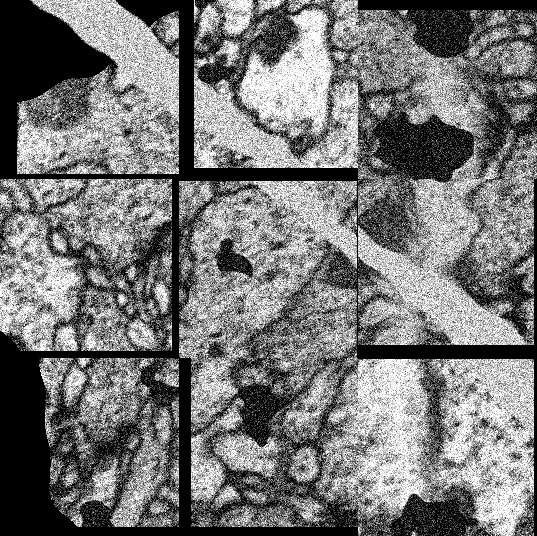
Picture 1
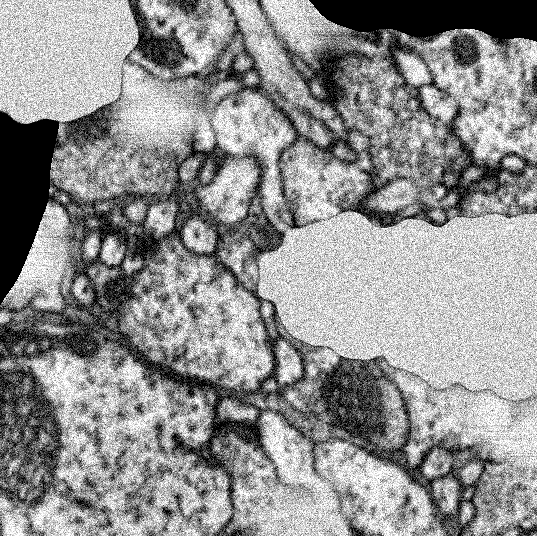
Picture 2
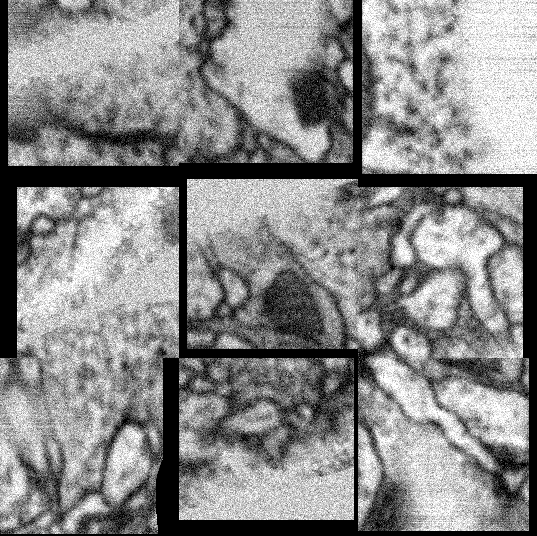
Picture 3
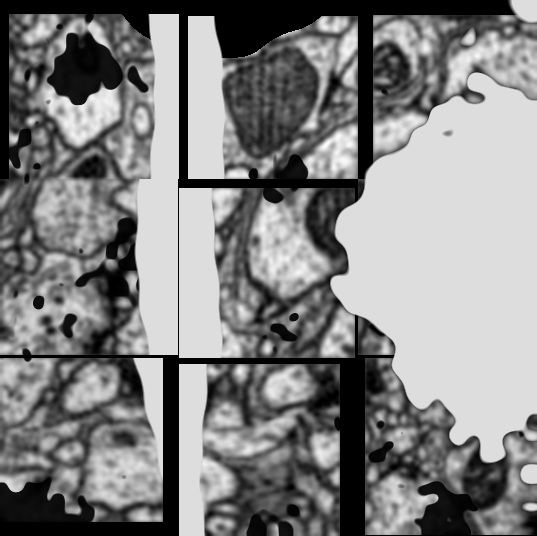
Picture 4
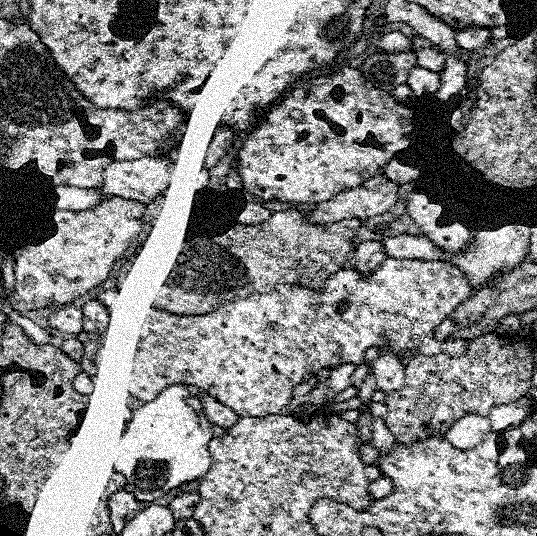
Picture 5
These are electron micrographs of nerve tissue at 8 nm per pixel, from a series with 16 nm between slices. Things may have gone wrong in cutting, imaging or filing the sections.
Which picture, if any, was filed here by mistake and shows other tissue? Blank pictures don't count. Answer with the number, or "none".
4

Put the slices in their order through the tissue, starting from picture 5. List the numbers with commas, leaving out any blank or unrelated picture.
5, 1, 2, 3

